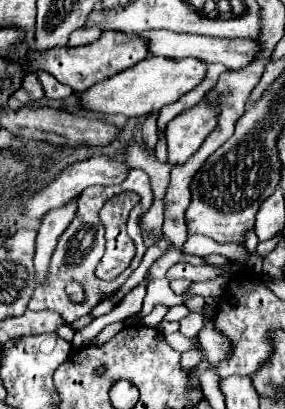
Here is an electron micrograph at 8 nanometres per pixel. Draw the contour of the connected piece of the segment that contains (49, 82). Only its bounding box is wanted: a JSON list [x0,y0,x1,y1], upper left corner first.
[39,73,75,99]

